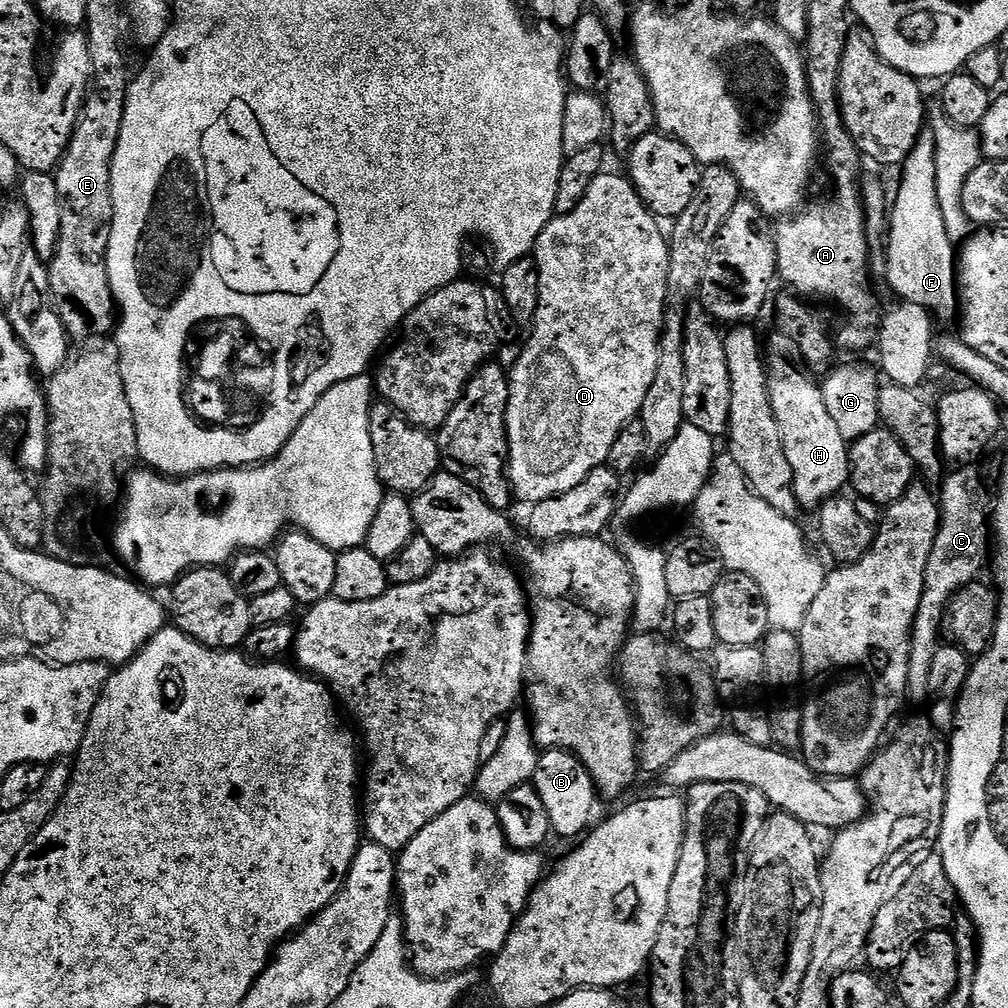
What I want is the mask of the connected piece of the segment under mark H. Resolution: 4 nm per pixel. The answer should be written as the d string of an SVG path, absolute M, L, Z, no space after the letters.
M776 356L767 361L769 373L768 389L770 402L774 406L774 418L778 422L778 434L782 434L782 450L786 450L786 458L790 462L790 470L794 470L794 490L801 509L819 509L821 504L831 496L843 493L850 480L850 444L844 440L837 423L830 418L823 401L823 390L819 383L810 377L796 372L796 368L784 356Z

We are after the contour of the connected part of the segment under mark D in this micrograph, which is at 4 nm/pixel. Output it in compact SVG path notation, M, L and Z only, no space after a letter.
M611 170L601 172L598 178L594 178L594 182L590 182L590 190L586 190L586 198L582 198L582 202L578 202L578 206L574 206L574 210L570 210L570 214L557 214L552 217L552 221L546 226L546 230L542 230L542 234L536 243L534 259L538 266L538 310L534 314L530 325L532 333L528 336L528 345L525 348L519 349L520 357L518 362L510 370L508 381L510 382L510 402L508 403L508 413L506 414L506 426L508 427L508 483L512 486L515 499L528 500L529 505L538 503L540 500L545 500L551 496L562 494L566 490L574 490L574 486L578 486L578 482L582 482L582 478L586 478L586 474L590 474L590 470L602 468L607 465L608 455L610 454L610 446L614 446L614 438L618 438L618 434L622 430L624 424L628 424L640 415L640 407L646 398L646 390L650 390L650 382L654 382L654 374L658 370L658 358L660 357L660 332L664 328L664 307L666 306L666 282L669 280L669 250L668 242L665 233L659 226L659 219L652 215L648 207L644 205L640 195L636 192L636 187L633 186L627 175L620 174L615 176Z

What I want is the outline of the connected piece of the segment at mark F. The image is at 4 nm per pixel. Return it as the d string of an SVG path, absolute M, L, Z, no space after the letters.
M930 130L920 133L914 150L910 150L899 172L900 189L896 200L894 196L890 204L890 235L886 240L888 284L901 301L922 306L933 317L955 321L958 316L958 248L946 230L946 218L940 205L934 133Z

